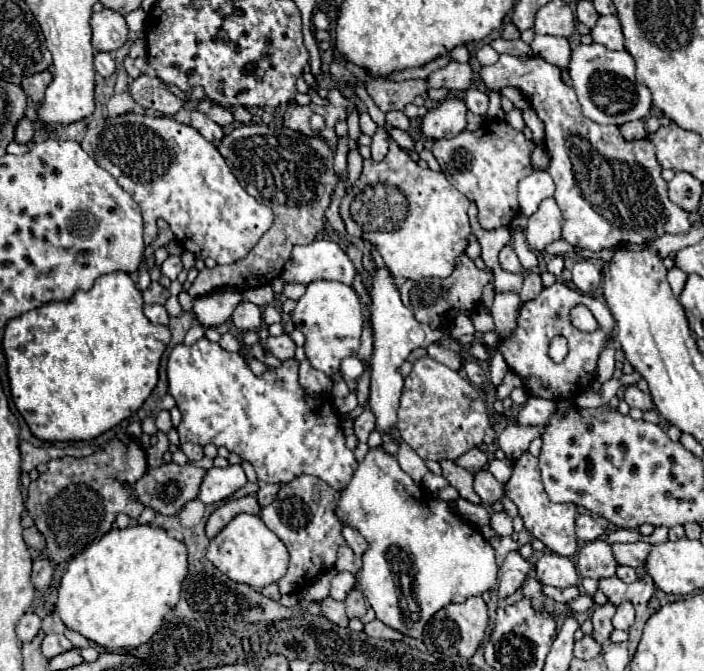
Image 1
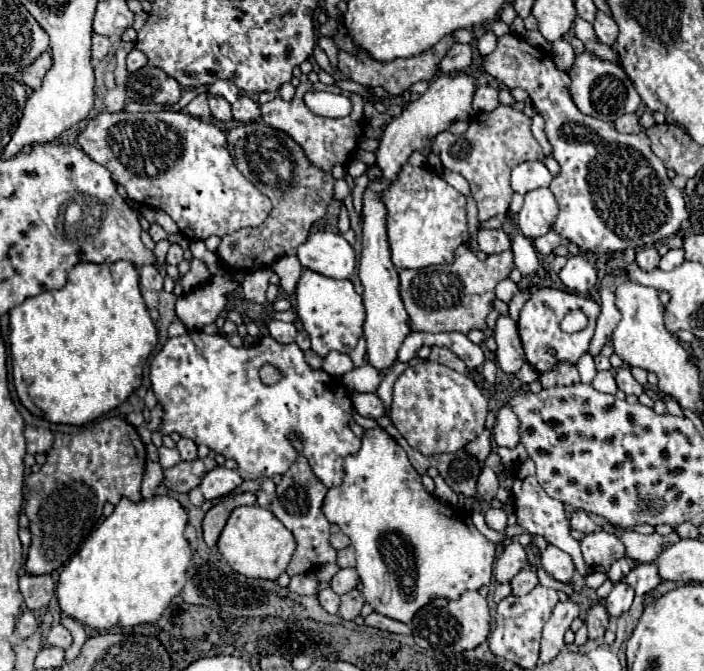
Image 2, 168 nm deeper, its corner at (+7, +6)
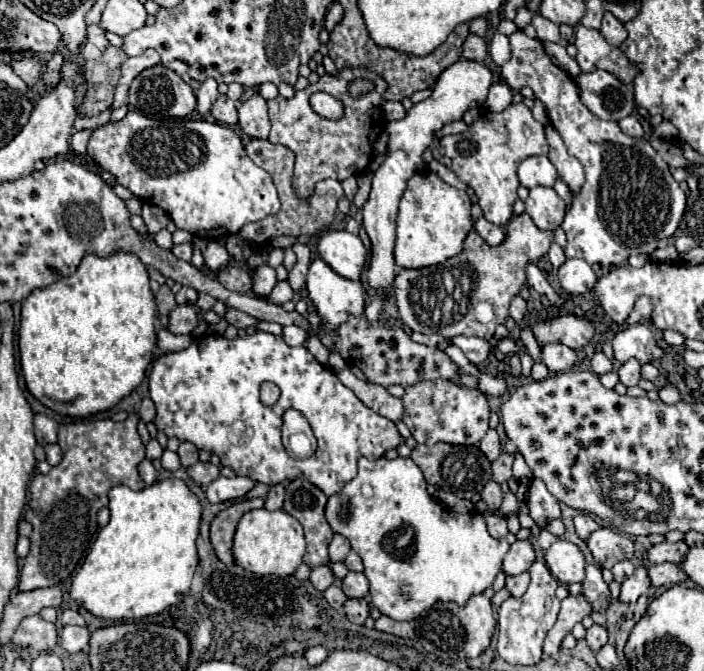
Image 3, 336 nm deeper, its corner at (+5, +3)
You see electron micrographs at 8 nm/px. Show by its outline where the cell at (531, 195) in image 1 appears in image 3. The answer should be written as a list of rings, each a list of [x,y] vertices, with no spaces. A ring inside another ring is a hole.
[[[534,156],[526,158],[518,166],[518,180],[524,188],[534,188],[534,186],[554,186],[556,182],[556,168],[546,156]]]

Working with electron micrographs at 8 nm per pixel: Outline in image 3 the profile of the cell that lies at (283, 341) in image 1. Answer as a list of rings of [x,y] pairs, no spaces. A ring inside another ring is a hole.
[[[286,326],[282,332],[282,338],[288,346],[302,346],[308,340],[308,334],[300,326]]]

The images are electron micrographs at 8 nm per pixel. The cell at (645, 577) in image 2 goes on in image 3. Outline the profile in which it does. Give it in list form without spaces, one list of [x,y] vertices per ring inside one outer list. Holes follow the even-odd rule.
[[[652,564],[648,566],[648,578],[652,586],[664,586],[664,584],[680,584],[686,580],[686,574],[682,574],[678,564]]]

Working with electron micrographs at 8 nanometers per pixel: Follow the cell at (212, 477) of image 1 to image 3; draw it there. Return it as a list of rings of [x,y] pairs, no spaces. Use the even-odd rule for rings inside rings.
[[[218,476],[204,490],[206,490],[206,498],[210,502],[228,502],[228,500],[242,498],[252,486],[254,486],[254,480],[250,480],[250,478]]]

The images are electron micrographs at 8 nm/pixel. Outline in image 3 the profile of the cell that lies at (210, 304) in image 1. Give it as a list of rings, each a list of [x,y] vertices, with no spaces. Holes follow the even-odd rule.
[[[182,304],[170,312],[168,330],[174,334],[192,334],[200,322],[200,308],[196,304]]]

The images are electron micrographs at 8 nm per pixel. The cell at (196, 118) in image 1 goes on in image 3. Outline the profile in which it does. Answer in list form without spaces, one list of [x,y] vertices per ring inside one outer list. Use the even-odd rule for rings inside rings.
[[[208,78],[206,82],[202,82],[202,86],[200,86],[200,90],[196,92],[196,100],[198,100],[198,104],[196,104],[196,112],[200,112],[200,114],[208,114],[210,112],[210,108],[212,108],[212,104],[216,102],[216,98],[218,98],[218,84],[212,80],[212,78]]]

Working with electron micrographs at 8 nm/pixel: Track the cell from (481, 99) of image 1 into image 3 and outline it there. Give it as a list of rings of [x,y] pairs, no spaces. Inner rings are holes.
[[[500,82],[500,84],[490,86],[490,92],[488,92],[488,98],[486,98],[484,106],[490,112],[502,112],[504,108],[510,106],[510,102],[512,102],[512,92],[504,82]]]

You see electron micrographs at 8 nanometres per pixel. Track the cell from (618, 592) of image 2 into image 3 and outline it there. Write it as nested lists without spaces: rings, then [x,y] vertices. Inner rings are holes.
[[[638,566],[636,572],[630,578],[626,578],[626,582],[622,582],[620,602],[622,604],[634,604],[648,588],[650,588],[650,582],[646,578],[646,568]]]

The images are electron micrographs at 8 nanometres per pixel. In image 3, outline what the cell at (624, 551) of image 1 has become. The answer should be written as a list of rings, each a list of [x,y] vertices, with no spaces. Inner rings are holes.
[[[660,542],[660,544],[654,544],[648,548],[648,562],[650,564],[660,564],[660,562],[680,562],[686,554],[688,546],[684,542]]]

